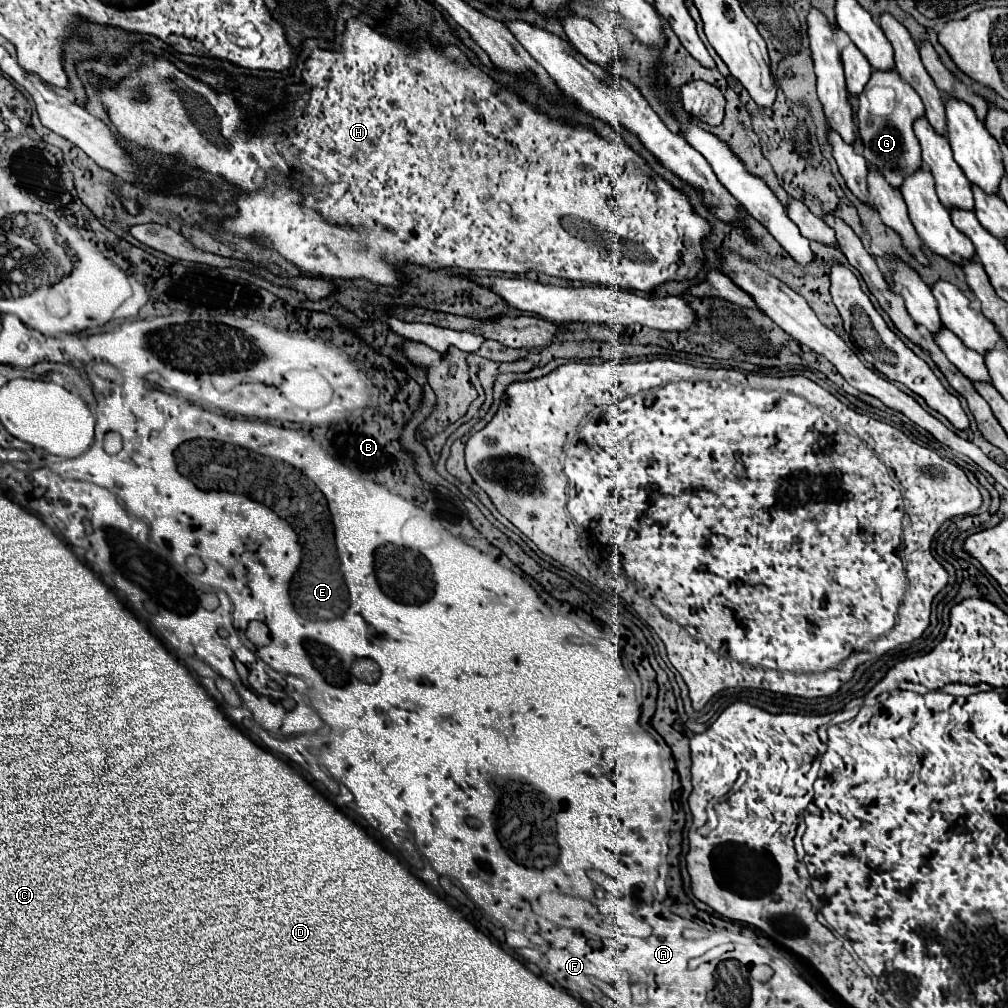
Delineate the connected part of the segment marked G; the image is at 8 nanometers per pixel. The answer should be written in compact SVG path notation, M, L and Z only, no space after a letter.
M873 71L865 89L871 89L871 87L891 87L895 91L895 107L885 117L871 115L869 99L865 97L865 93L861 93L857 119L859 119L859 135L861 135L861 141L865 147L863 157L867 159L869 165L877 167L877 171L881 171L881 175L885 175L885 181L891 183L891 187L901 189L905 175L913 175L913 171L919 171L923 167L921 145L913 133L913 123L917 119L925 117L925 107L923 107L923 101L917 97L917 93L913 91L913 87L909 87L909 83L905 83L897 75L897 71Z

